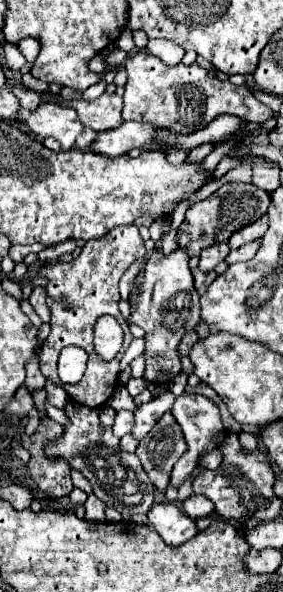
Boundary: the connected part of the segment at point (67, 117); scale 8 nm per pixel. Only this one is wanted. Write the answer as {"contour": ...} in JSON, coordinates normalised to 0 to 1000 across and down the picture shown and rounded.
{"contour":[[[141,174],[141,181],[127,181],[120,188],[71,184],[57,204],[85,208],[120,228],[191,231],[198,238],[212,238],[226,255],[261,248],[269,231],[297,218],[261,184],[212,181],[191,174]]]}

